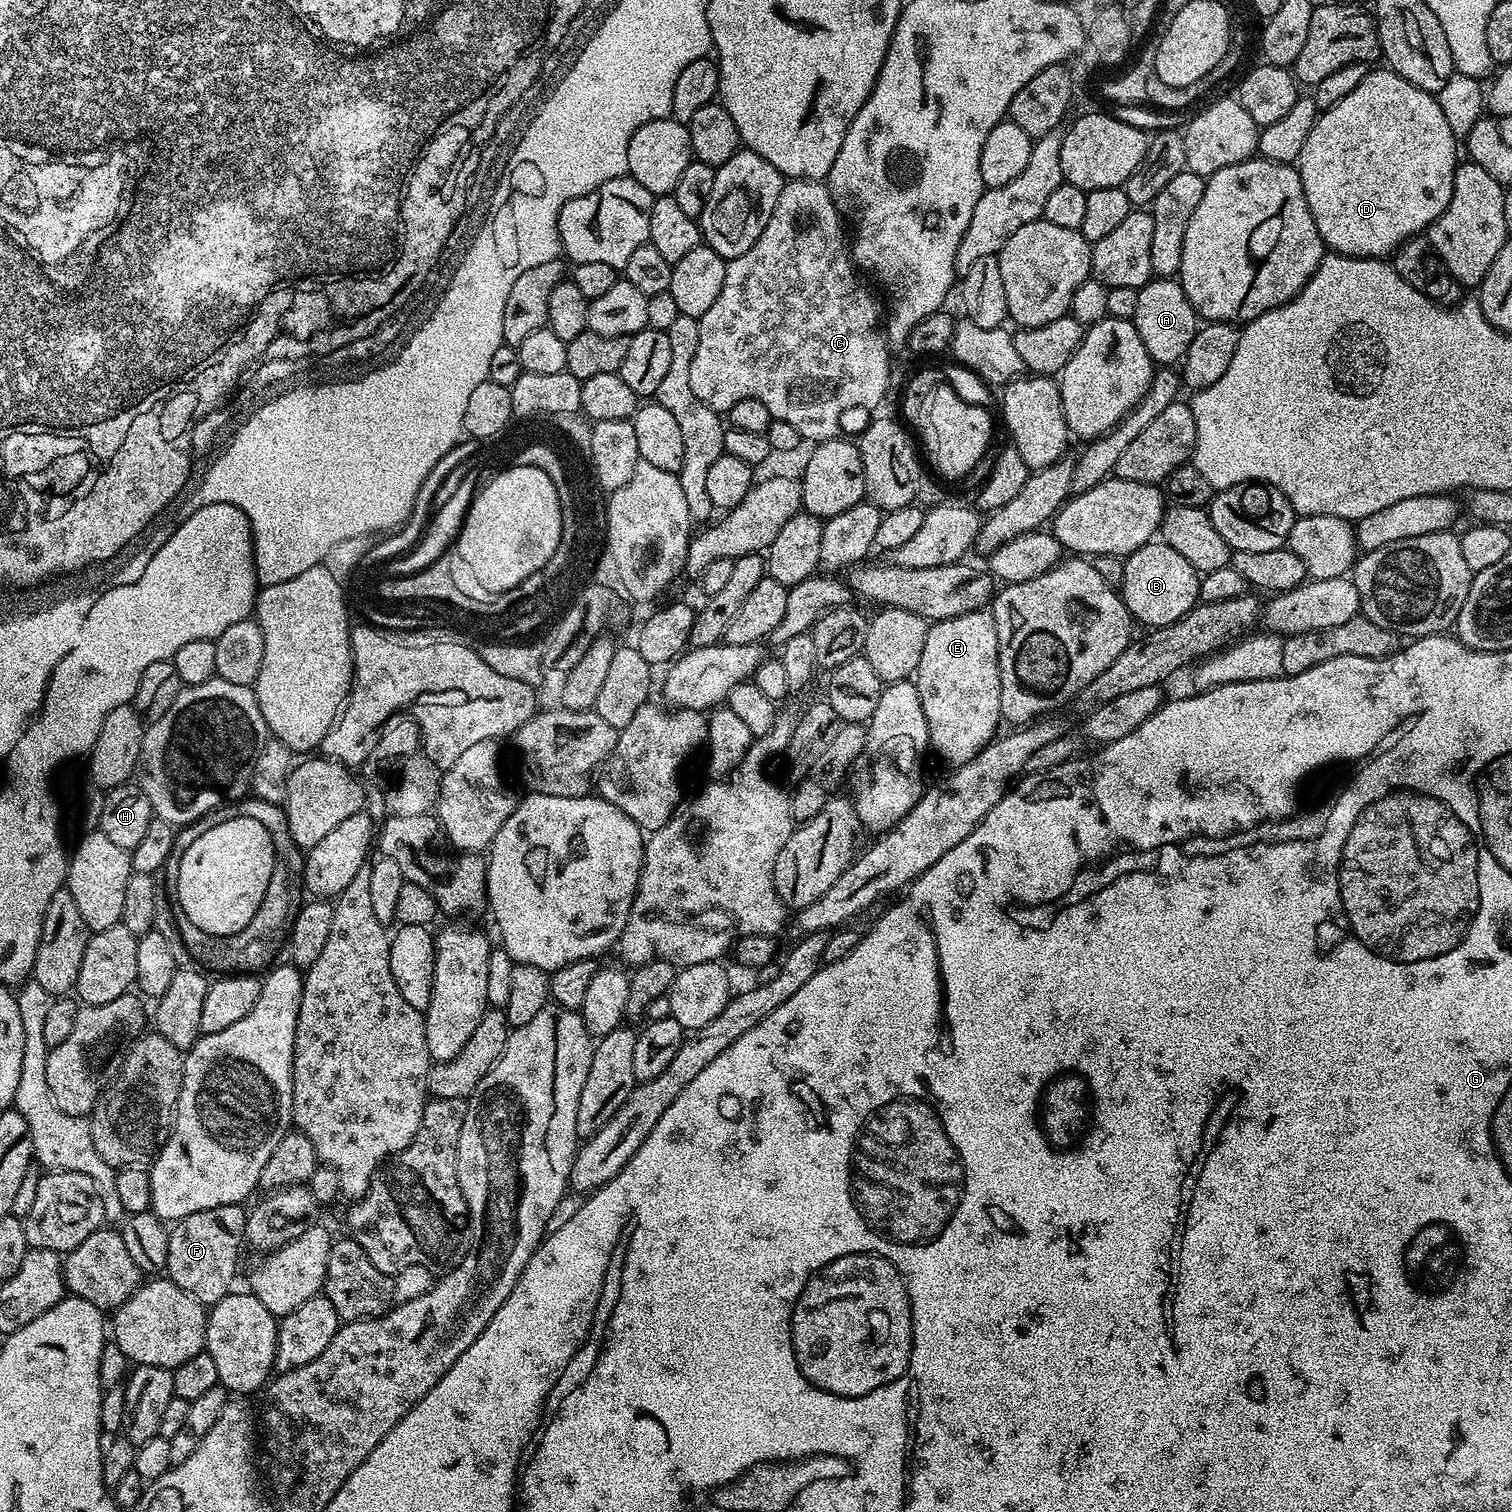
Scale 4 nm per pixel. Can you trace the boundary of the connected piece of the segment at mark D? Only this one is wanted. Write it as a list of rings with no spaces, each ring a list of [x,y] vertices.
[[[1380,66],[1377,72],[1376,69],[1370,70],[1366,78],[1362,78],[1362,82],[1358,82],[1358,86],[1354,86],[1354,90],[1346,94],[1346,98],[1342,98],[1342,102],[1338,102],[1332,108],[1323,109],[1317,115],[1314,130],[1310,130],[1310,138],[1306,138],[1306,146],[1302,146],[1302,154],[1298,161],[1302,190],[1306,194],[1310,214],[1318,226],[1318,234],[1324,240],[1325,245],[1333,253],[1340,253],[1344,256],[1388,258],[1401,244],[1419,237],[1446,210],[1452,197],[1454,174],[1458,167],[1456,144],[1458,144],[1458,137],[1450,130],[1446,122],[1446,114],[1442,114],[1440,101],[1433,93],[1406,82],[1398,73],[1387,67]]]

